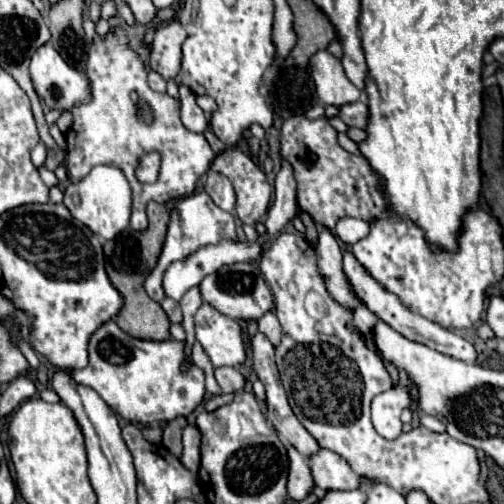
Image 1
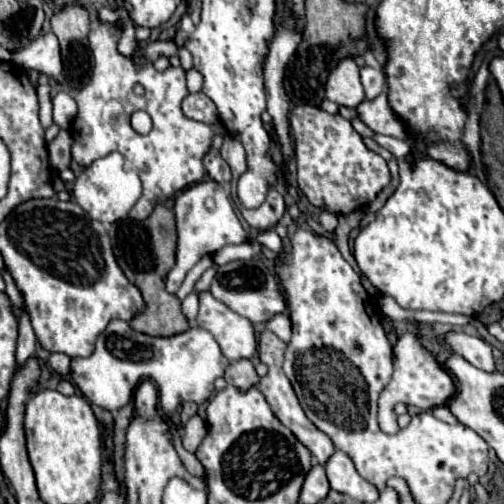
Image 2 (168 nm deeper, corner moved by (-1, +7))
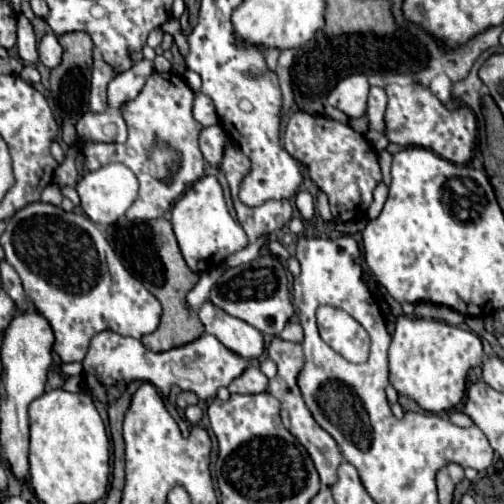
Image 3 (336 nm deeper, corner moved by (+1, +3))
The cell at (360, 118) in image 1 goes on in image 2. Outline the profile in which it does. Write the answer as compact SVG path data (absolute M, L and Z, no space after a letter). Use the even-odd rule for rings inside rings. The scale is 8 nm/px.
M380 93L376 99L362 101L356 107L356 111L358 111L358 117L362 119L362 123L366 123L374 133L382 133L382 135L398 137L398 139L410 139L404 125L394 117L394 113L386 101L386 93Z

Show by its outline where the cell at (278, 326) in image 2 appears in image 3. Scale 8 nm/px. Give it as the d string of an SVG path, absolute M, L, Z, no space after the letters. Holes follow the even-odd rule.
M288 323L288 325L284 327L284 331L280 333L280 337L286 339L286 341L296 341L296 343L300 343L302 337L304 337L304 333L302 333L302 327L300 327L298 323Z

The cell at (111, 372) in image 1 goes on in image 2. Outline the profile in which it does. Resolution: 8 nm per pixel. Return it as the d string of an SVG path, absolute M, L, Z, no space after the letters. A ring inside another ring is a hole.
M114 319L98 335L96 349L94 349L94 353L90 357L72 359L72 363L70 363L70 379L90 403L94 403L98 407L104 407L108 411L118 411L124 405L128 405L132 401L132 397L134 397L136 387L144 379L152 379L156 383L156 389L158 389L158 407L160 407L160 411L164 415L170 415L184 401L192 401L192 403L198 403L198 405L208 401L208 397L214 391L214 381L218 377L222 377L226 365L228 365L228 359L222 355L216 339L202 327L192 327L188 331L178 333L178 335L172 335L172 337L150 337L150 335L134 331L126 321Z

